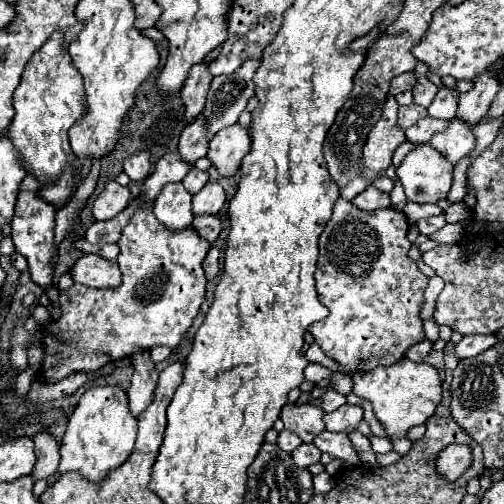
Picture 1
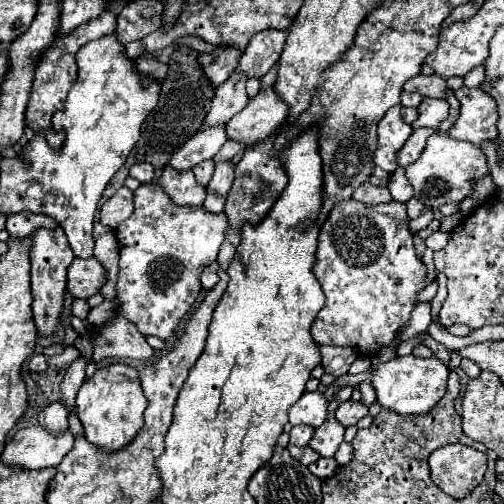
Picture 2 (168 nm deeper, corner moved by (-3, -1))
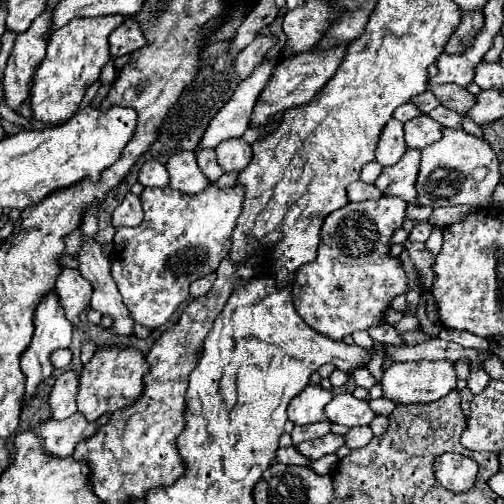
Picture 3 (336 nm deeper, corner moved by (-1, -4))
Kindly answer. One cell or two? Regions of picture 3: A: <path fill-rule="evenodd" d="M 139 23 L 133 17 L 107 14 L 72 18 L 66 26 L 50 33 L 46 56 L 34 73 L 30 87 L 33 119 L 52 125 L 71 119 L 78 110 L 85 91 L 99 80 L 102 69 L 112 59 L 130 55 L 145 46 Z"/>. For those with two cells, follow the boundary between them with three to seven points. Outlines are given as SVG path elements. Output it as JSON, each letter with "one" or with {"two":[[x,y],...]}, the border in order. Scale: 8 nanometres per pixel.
{"A":{"two":[[126,17],[108,36],[107,41],[112,58]]}}

